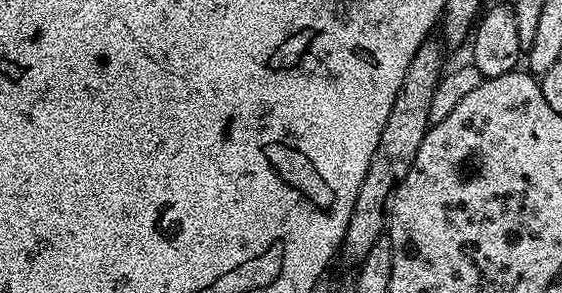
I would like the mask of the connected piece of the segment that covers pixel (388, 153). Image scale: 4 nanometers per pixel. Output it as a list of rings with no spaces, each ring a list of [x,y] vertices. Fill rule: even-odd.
[[[428,38],[423,42],[420,50],[416,50],[416,58],[412,58],[412,66],[408,66],[408,74],[404,74],[398,97],[392,102],[386,128],[380,134],[376,154],[372,154],[368,174],[364,174],[364,182],[360,182],[360,194],[356,194],[356,206],[352,206],[350,225],[342,239],[341,255],[346,255],[354,262],[363,260],[368,250],[372,250],[372,245],[387,231],[388,201],[394,195],[398,183],[408,174],[412,162],[416,162],[416,150],[420,150],[420,142],[424,142],[426,130],[431,127],[430,107],[432,94],[436,94],[436,86],[443,71],[442,52],[444,44],[441,39]]]

